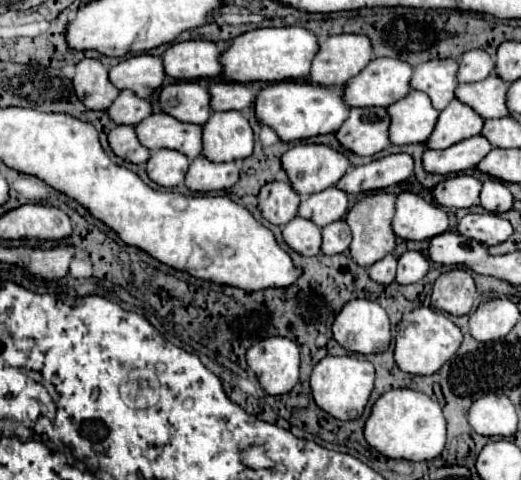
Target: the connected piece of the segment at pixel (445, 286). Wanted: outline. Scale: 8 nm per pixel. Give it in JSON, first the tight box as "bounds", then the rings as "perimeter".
{"bounds":[431,269,475,315],"perimeter":[[[451,269],[433,283],[431,305],[449,315],[467,315],[475,299],[475,281],[465,269]]]}

